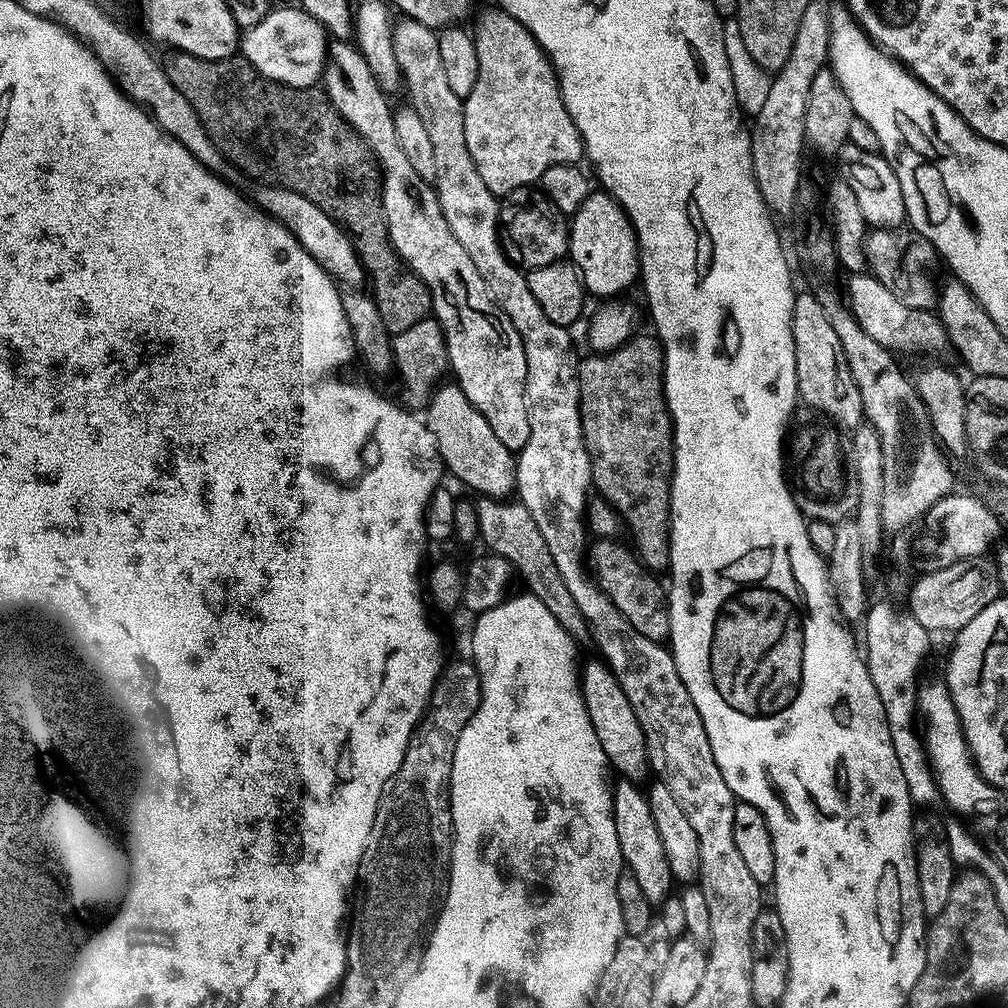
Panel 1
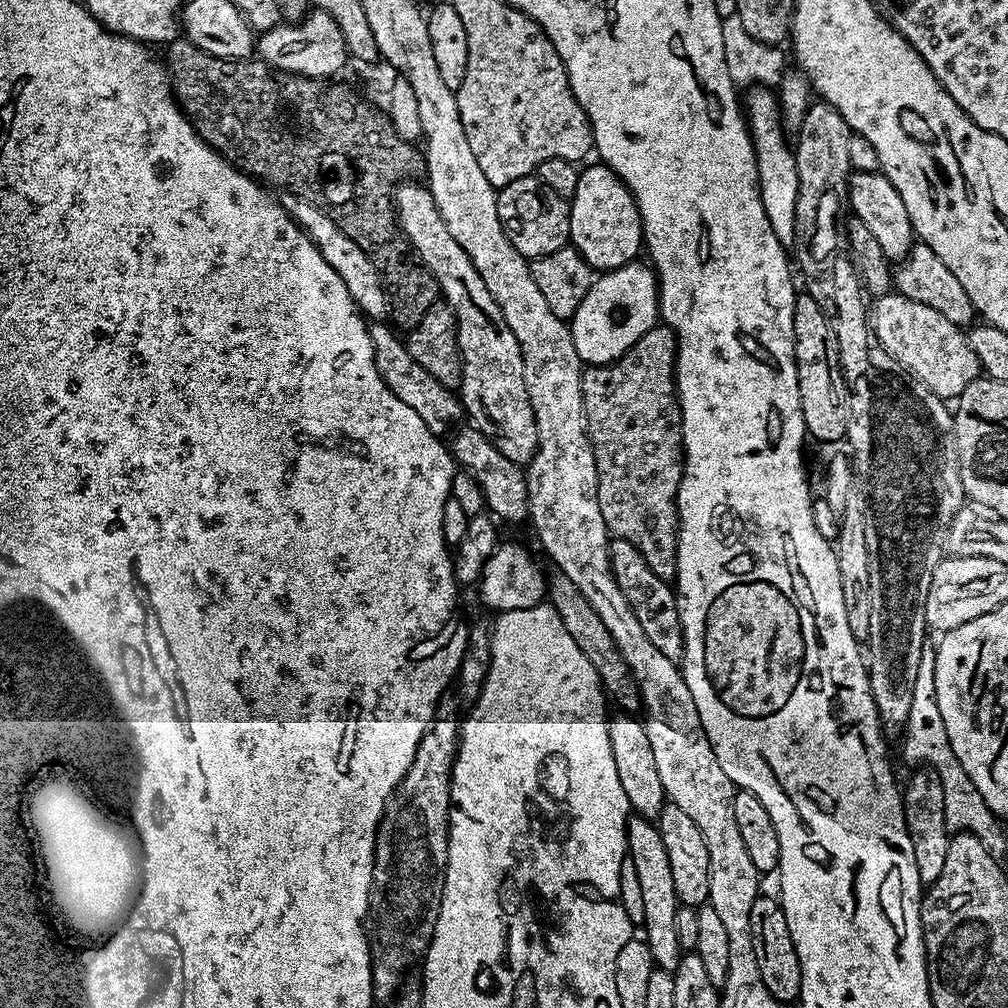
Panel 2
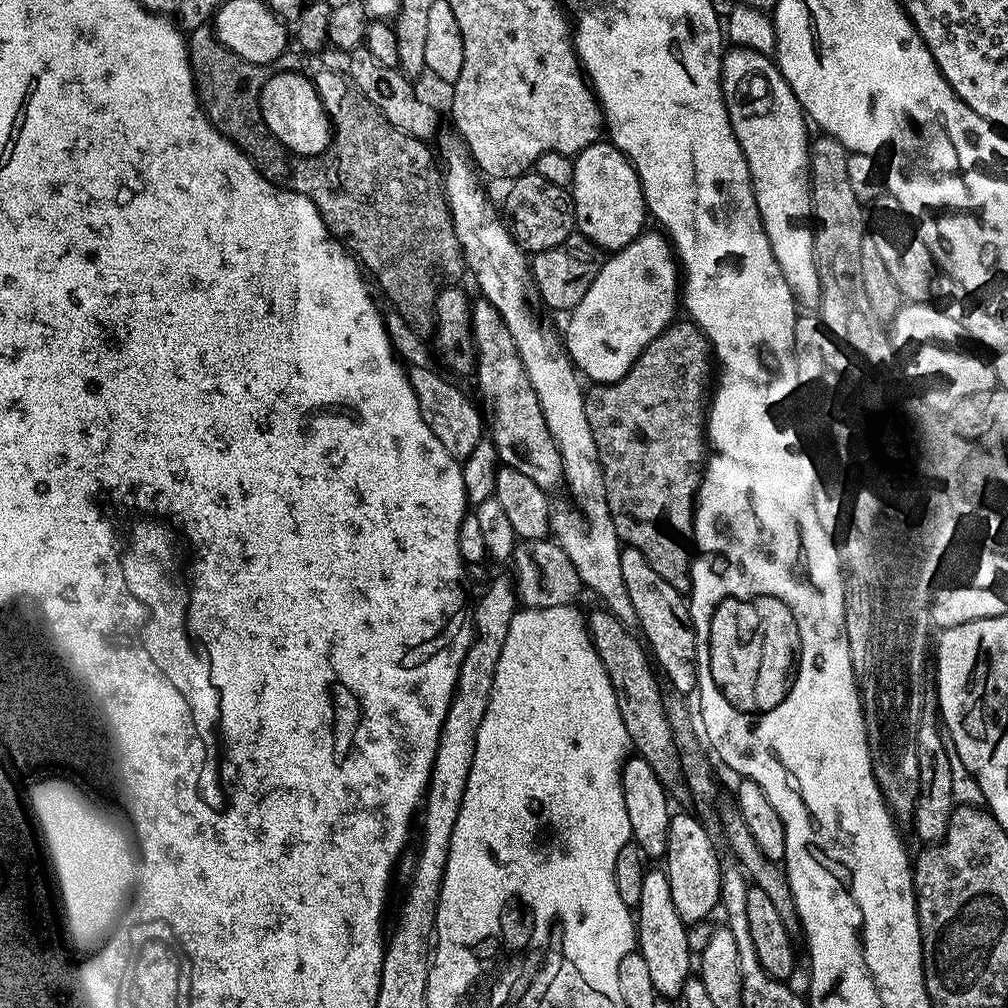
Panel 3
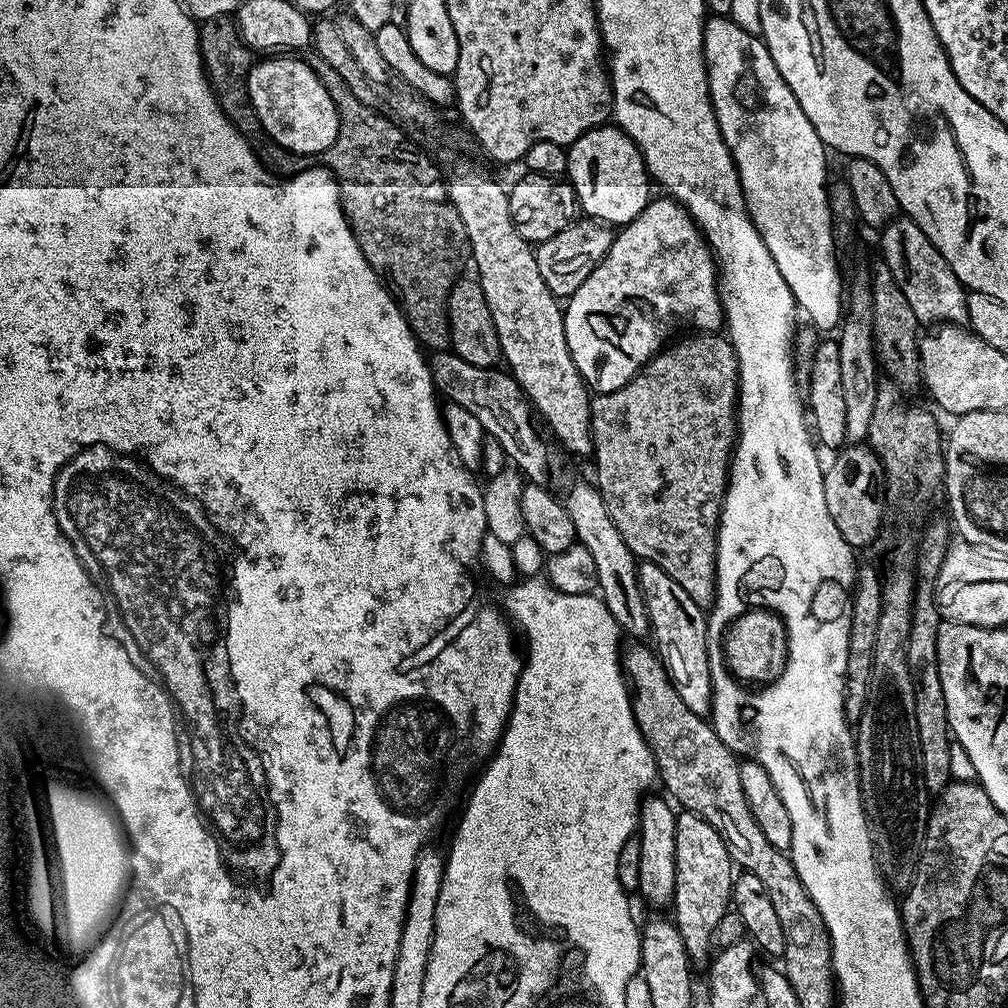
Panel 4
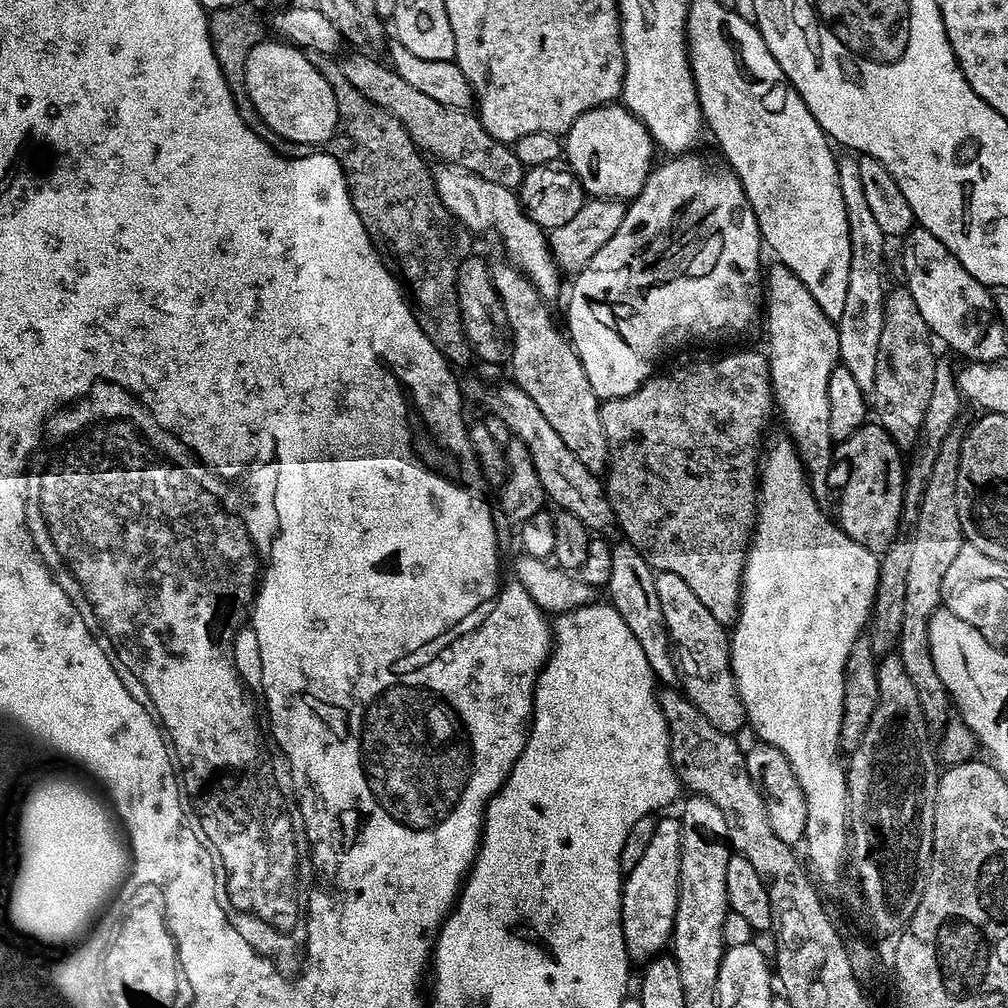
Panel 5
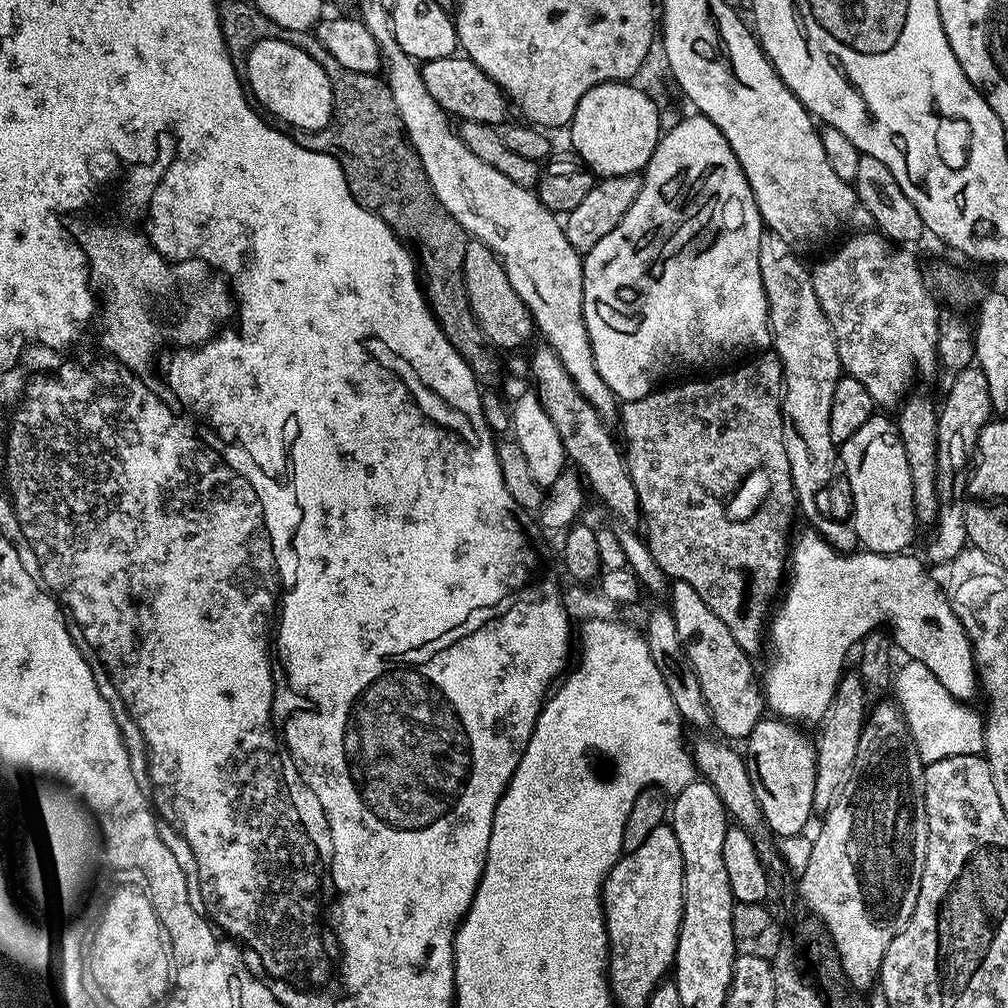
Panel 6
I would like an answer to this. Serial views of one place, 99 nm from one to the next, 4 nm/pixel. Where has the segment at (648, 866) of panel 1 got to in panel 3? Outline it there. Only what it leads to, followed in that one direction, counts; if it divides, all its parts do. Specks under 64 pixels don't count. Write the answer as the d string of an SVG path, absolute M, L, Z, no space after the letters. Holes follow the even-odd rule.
M649 867L642 878L642 898L634 910L636 925L636 942L642 958L646 958L646 966L650 973L650 979L654 982L654 990L657 997L679 997L682 986L690 979L688 967L693 967L694 954L688 949L688 928L684 920L678 918L678 909L674 907L674 897L670 894L670 882L667 871L663 867Z

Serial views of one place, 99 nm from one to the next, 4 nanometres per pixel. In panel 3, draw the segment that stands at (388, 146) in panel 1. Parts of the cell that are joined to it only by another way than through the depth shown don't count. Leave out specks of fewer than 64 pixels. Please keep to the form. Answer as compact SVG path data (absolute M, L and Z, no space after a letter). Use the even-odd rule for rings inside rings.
M480 298L473 303L472 337L476 347L474 381L484 399L482 408L487 413L486 424L490 429L490 439L497 448L499 463L526 474L526 478L538 482L540 488L552 490L564 479L562 454L558 454L558 446L554 446L546 418L542 418L538 394L534 394L534 386L530 386L518 346L514 338L510 338L510 329L489 300Z

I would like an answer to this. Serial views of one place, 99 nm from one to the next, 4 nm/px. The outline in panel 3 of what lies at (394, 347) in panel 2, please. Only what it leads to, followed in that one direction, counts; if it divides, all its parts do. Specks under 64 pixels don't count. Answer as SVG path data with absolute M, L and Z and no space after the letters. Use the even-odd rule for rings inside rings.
M431 368L407 369L408 381L414 390L414 398L418 398L418 410L422 410L422 422L434 430L434 438L446 446L446 454L463 462L478 445L486 432L486 420L481 409L472 405L472 400L460 388L455 388Z

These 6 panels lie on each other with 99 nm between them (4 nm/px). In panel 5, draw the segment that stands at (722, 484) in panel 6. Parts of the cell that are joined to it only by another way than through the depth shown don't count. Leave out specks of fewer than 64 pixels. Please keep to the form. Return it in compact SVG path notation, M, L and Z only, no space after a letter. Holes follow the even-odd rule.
M763 351L732 352L729 356L722 357L721 360L704 360L701 364L688 364L685 368L676 368L673 372L666 373L665 376L660 375L661 374L654 374L651 376L641 388L634 390L634 394L623 396L622 398L614 398L613 400L605 400L601 403L600 417L602 418L602 430L606 434L606 442L608 443L608 466L606 469L606 491L608 493L608 501L612 507L612 511L616 513L615 525L624 531L623 539L637 548L642 554L642 558L646 558L648 565L656 572L678 574L678 578L682 578L682 582L686 582L686 586L690 586L690 591L702 601L702 606L706 606L706 610L710 610L710 614L714 614L714 618L718 618L720 624L732 626L735 625L736 618L740 615L740 594L742 591L742 581L744 579L744 559L748 556L750 537L753 535L754 525L758 515L758 465L762 460L762 452L760 456L760 439L763 438L764 431L768 428L768 419L770 419L771 416L774 416L774 397L772 395L772 378L768 374L768 357Z

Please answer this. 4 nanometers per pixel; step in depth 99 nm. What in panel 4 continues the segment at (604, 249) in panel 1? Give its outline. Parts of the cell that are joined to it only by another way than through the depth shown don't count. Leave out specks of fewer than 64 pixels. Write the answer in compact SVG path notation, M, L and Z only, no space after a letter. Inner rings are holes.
M620 127L591 128L582 138L567 145L567 150L566 179L576 192L576 203L585 217L609 226L623 226L642 214L650 199L648 168L638 146Z

